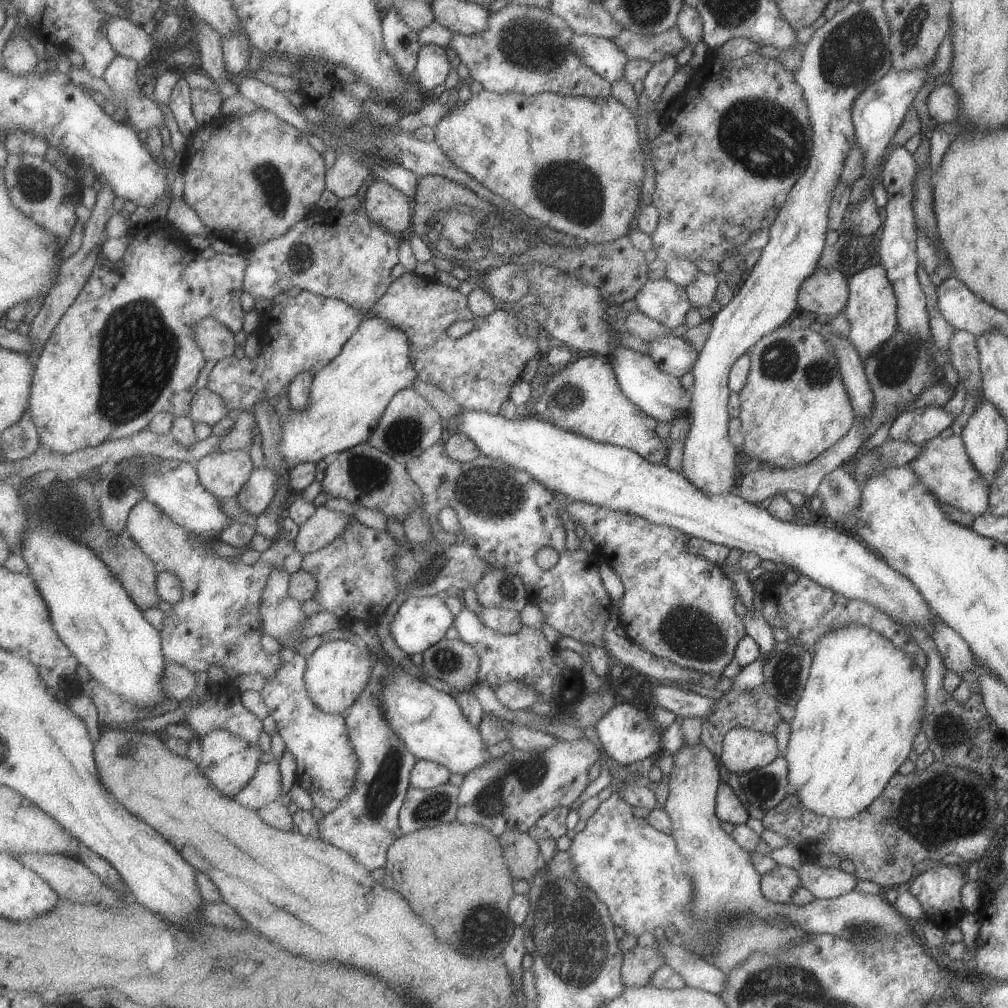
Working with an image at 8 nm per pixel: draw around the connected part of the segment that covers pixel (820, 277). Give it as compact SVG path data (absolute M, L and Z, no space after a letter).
M817 267L799 285L796 304L811 317L829 320L844 311L848 285L835 267Z

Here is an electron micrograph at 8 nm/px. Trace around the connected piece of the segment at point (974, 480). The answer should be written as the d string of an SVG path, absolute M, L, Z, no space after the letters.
M955 434L946 439L933 437L921 446L919 455L905 466L916 474L939 504L951 505L974 517L987 512L989 484L972 468L960 437Z

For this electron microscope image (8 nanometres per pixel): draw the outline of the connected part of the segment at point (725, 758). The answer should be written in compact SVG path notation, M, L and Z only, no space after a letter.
M735 727L723 735L719 760L728 773L738 775L765 766L779 756L773 735Z

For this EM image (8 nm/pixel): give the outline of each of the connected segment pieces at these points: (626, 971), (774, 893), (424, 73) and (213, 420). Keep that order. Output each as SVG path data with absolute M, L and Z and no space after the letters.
M638 944L623 954L622 979L628 987L650 984L653 973L664 964L657 949L640 947Z
M777 865L771 872L760 876L761 894L772 903L791 903L792 892L800 886L798 872L793 867Z
M422 45L415 74L423 89L433 90L439 84L445 84L451 68L447 47Z
M205 387L195 395L190 417L195 423L207 423L214 427L222 418L228 416L228 403L211 389Z

